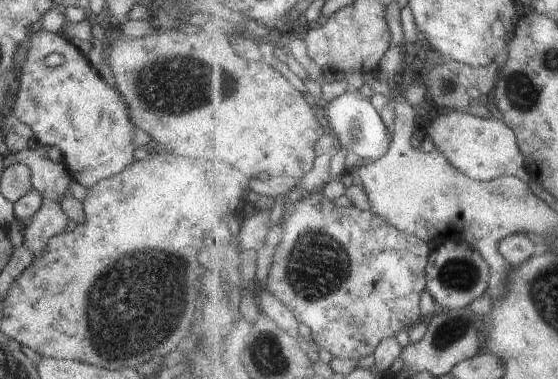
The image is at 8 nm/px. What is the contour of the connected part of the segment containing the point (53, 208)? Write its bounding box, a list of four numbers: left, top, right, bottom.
[23,198,69,258]

